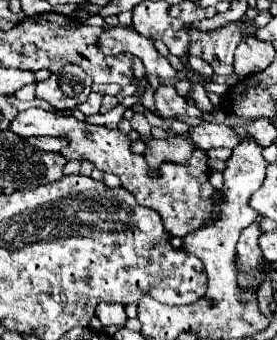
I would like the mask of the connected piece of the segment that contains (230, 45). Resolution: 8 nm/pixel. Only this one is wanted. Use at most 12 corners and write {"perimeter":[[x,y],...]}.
{"perimeter":[[243,22],[213,34],[189,34],[191,56],[209,62],[215,74],[233,74],[233,52]]}

